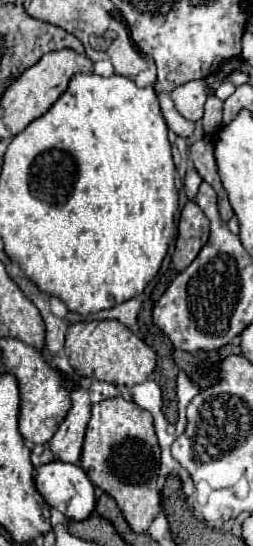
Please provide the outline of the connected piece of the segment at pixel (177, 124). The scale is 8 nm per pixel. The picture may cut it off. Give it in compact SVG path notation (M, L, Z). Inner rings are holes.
M159 93L157 97L159 97L161 111L163 111L163 117L165 117L165 121L167 121L167 127L169 127L173 133L177 133L179 137L189 137L189 135L193 135L193 131L195 131L193 121L185 119L181 113L177 113L177 109L173 107L171 95L169 95L169 93Z

